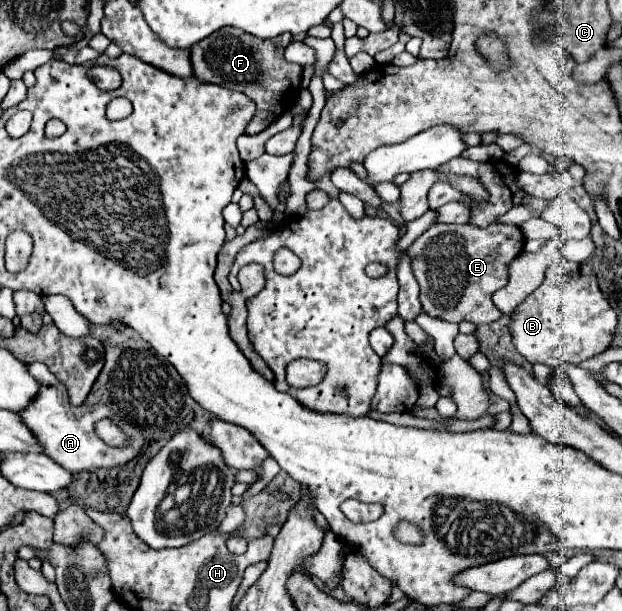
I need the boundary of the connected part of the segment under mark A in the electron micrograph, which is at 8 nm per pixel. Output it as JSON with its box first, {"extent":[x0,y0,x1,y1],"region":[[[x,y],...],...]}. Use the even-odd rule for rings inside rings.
{"extent":[18,363,144,473],"region":[[[32,363],[26,367],[28,367],[28,373],[32,373],[36,381],[40,381],[40,397],[36,397],[36,401],[32,401],[32,405],[28,405],[24,413],[18,413],[18,417],[28,425],[28,429],[32,429],[32,433],[36,433],[36,437],[40,437],[40,445],[44,445],[44,453],[52,457],[52,461],[56,461],[60,467],[68,469],[70,473],[94,471],[100,467],[116,467],[130,461],[142,449],[144,441],[140,431],[126,423],[118,423],[120,429],[128,435],[130,443],[126,447],[112,447],[100,441],[100,437],[96,437],[94,423],[106,417],[114,419],[112,409],[108,409],[106,405],[74,407],[68,403],[66,387],[44,367],[44,363]]]}

